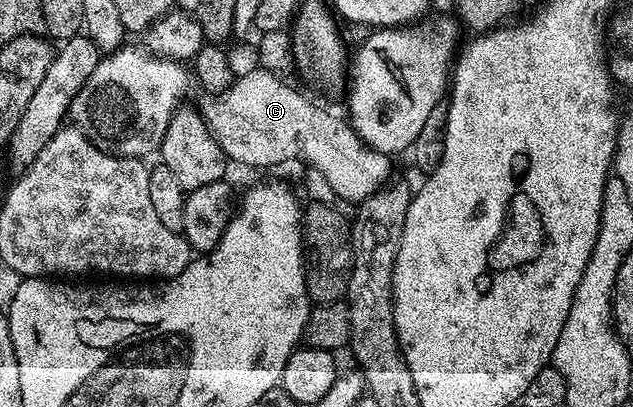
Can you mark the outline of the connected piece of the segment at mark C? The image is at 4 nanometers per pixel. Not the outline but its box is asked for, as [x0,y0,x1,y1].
[200,67,391,203]

